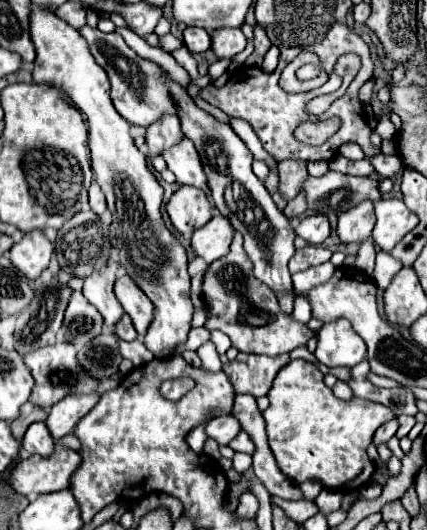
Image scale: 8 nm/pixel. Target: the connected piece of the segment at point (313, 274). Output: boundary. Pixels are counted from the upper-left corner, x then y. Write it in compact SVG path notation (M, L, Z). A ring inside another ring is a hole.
M325 262L325 264L319 264L319 266L311 266L311 268L303 270L303 272L295 272L291 276L295 294L303 294L309 288L327 282L333 276L333 272L335 272L335 266L331 262Z

